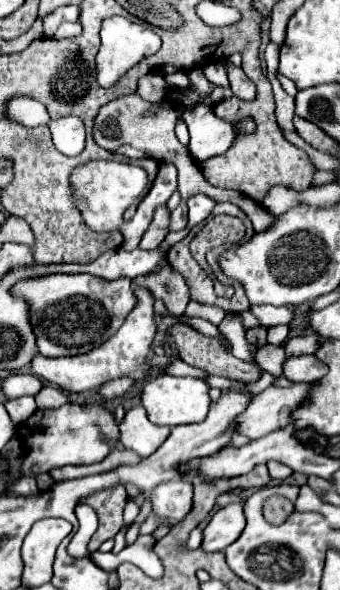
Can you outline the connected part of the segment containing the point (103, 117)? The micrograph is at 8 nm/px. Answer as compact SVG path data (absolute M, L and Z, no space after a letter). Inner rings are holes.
M136 93L126 95L124 97L118 97L116 101L110 101L106 103L96 121L94 121L94 141L108 149L110 153L118 153L118 155L124 155L128 159L154 159L154 161L168 161L172 165L176 165L178 169L178 191L182 195L182 201L180 205L176 207L176 211L172 211L172 231L182 231L186 225L188 225L188 207L186 207L186 199L192 197L192 195L198 195L198 193L204 193L208 197L214 197L214 201L222 203L222 201L230 201L234 205L238 205L246 215L248 219L252 221L254 225L254 231L262 231L262 229L268 229L268 225L272 225L274 217L268 215L268 211L248 199L244 193L240 191L228 191L228 189L220 189L220 187L212 187L212 183L206 181L200 165L196 161L192 161L192 153L188 153L188 145L182 145L178 141L178 137L174 135L174 123L176 123L176 115L173 115L173 109L158 110L154 115L145 115L152 109L152 103L140 99Z

